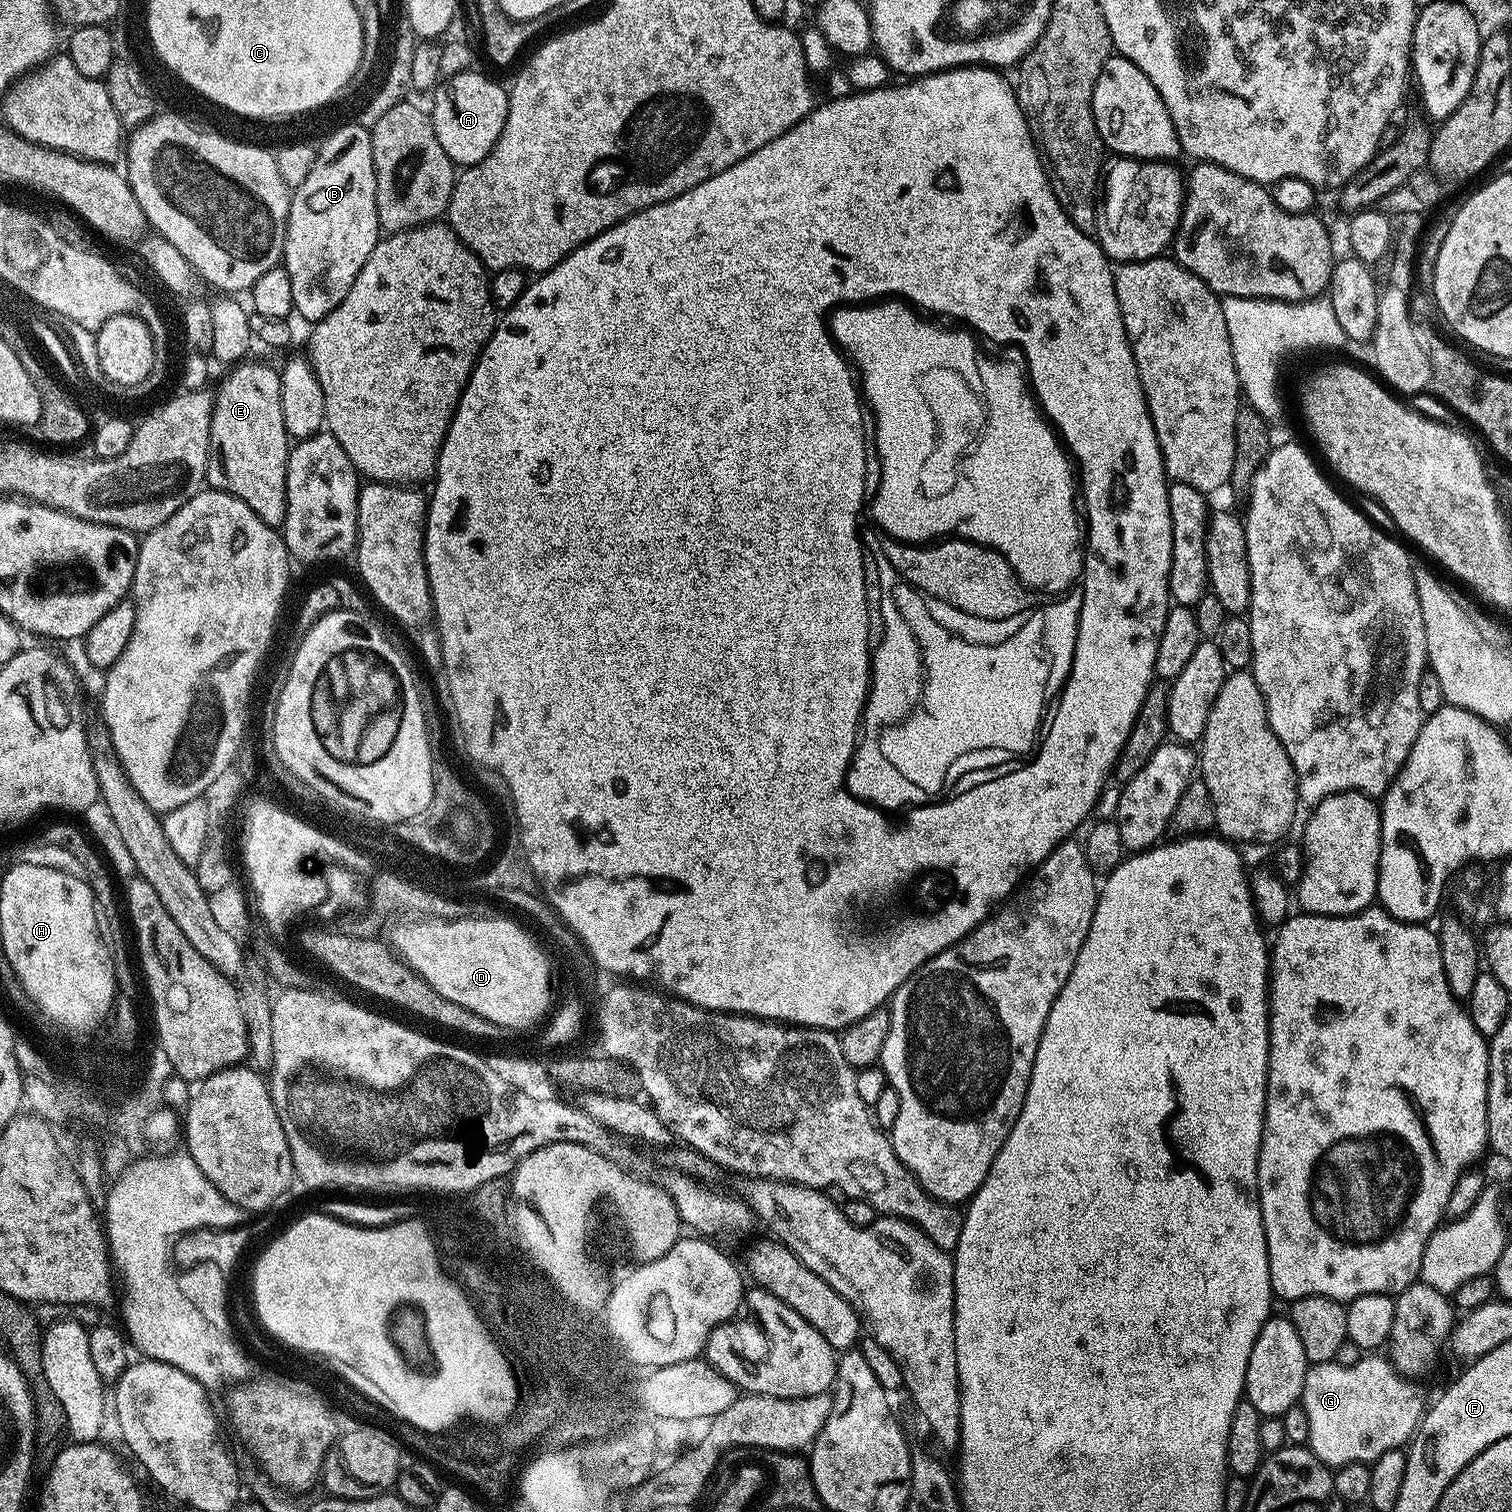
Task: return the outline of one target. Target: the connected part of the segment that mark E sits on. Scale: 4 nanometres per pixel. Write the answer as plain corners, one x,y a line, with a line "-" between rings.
240,362
214,392
208,447
209,489
238,497
262,522
279,529
286,514
290,437
282,418
280,373
268,364

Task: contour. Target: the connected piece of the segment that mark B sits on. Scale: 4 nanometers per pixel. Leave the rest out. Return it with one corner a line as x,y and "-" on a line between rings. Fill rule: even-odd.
347,122
337,132
328,136
327,148
340,152
333,160
318,162
302,182
300,188
291,193
292,205
288,211
288,233
284,243
282,266
290,274
290,291
294,294
292,303
295,315
315,322
326,319
340,305
342,298
350,294
354,278
366,266
366,258
382,239
382,229
376,205
376,171
372,153
372,133
360,124

